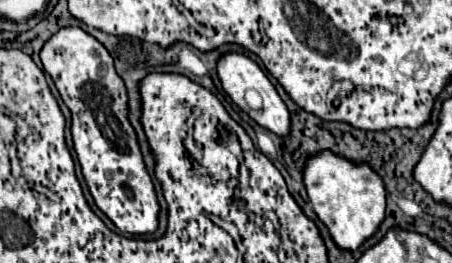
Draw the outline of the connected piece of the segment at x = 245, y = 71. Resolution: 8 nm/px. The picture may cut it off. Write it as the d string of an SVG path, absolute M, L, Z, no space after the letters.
M231 52L227 56L223 56L217 64L217 72L223 84L223 90L229 94L229 98L243 110L247 112L259 126L271 130L277 136L289 136L289 110L285 106L285 102L281 100L281 96L277 94L275 86L271 84L271 80L263 74L263 70L247 56Z

